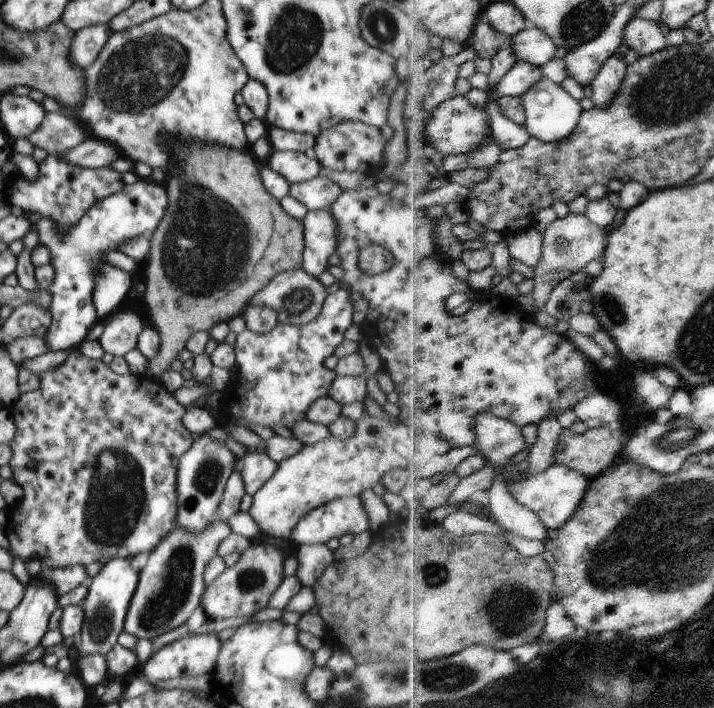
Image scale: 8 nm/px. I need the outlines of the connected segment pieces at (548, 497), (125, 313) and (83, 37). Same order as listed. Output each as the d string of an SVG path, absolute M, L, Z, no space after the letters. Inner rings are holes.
M557 462L545 473L527 475L509 488L516 500L538 513L548 528L558 530L579 511L580 505L584 502L588 491L591 490L591 483L592 479L583 472Z
M124 306L107 316L99 343L108 354L123 357L129 350L137 348L137 340L144 330L139 314Z
M107 23L84 27L82 30L75 31L67 54L70 64L76 69L85 69L94 64L100 49L111 34Z

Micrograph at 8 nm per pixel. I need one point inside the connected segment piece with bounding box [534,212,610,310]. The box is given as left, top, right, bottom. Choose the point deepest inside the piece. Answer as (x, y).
(571, 243)

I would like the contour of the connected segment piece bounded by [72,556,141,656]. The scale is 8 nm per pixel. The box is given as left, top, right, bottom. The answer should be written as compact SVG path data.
M135 556L109 560L88 582L87 597L81 604L84 609L84 620L80 632L82 645L80 649L72 648L72 651L77 651L78 655L100 653L106 656L117 643L118 636L124 631L127 610L141 575L139 570L132 567L133 557Z

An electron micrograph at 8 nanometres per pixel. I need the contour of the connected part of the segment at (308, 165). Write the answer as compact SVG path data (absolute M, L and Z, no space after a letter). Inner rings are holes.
M272 150L265 165L281 174L289 183L301 183L318 177L321 164L312 153Z

